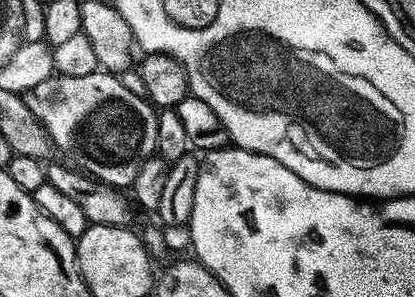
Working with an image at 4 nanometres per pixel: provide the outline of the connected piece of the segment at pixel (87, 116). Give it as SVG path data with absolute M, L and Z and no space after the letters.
M106 70L84 74L82 78L50 76L26 93L29 110L41 122L51 143L68 156L76 169L82 170L104 184L123 190L134 185L139 164L127 164L135 156L143 140L144 153L155 152L157 112L146 99L125 90L122 79Z

